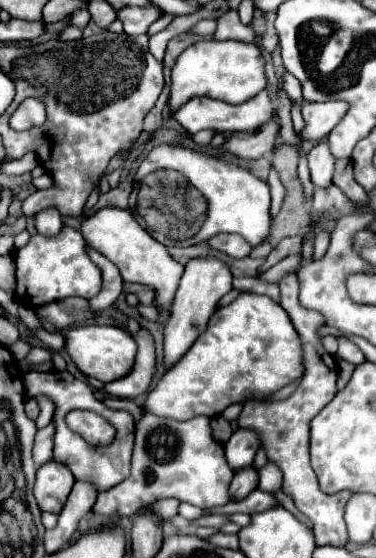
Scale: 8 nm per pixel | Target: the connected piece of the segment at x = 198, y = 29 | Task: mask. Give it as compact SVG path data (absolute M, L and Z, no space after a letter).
M214 18L198 20L188 32L190 32L190 34L196 34L196 36L212 36L212 34L216 32L216 20L214 20Z

